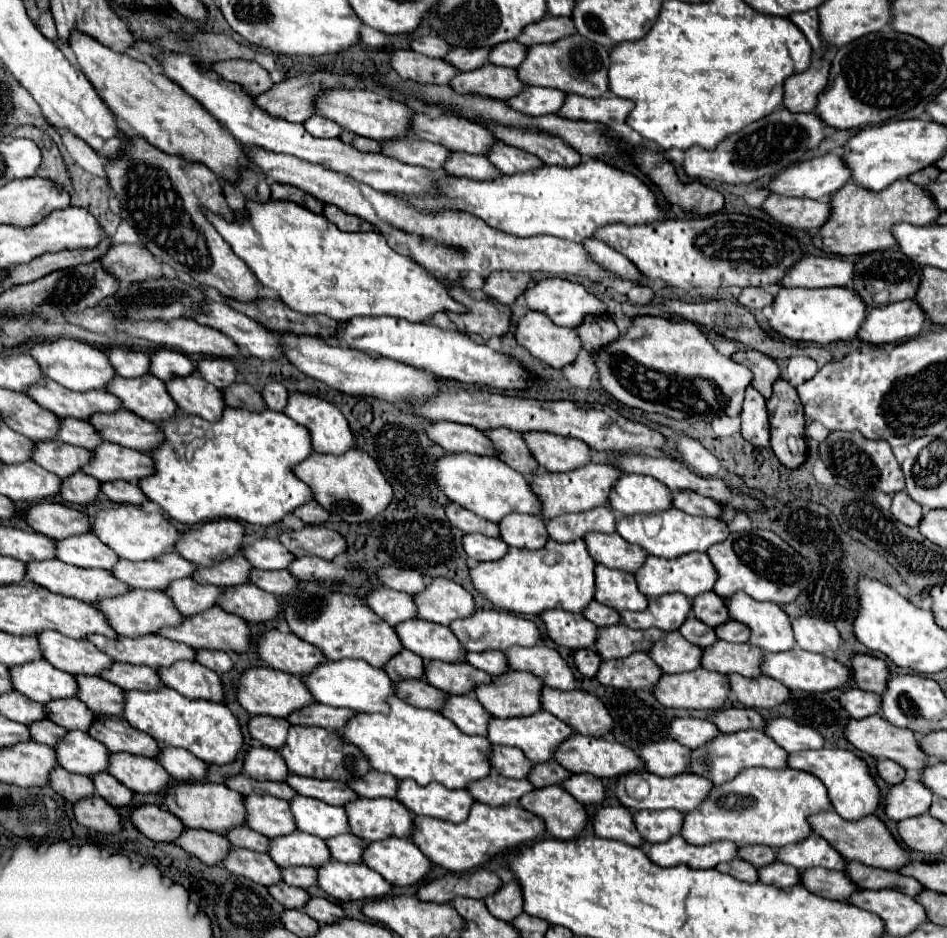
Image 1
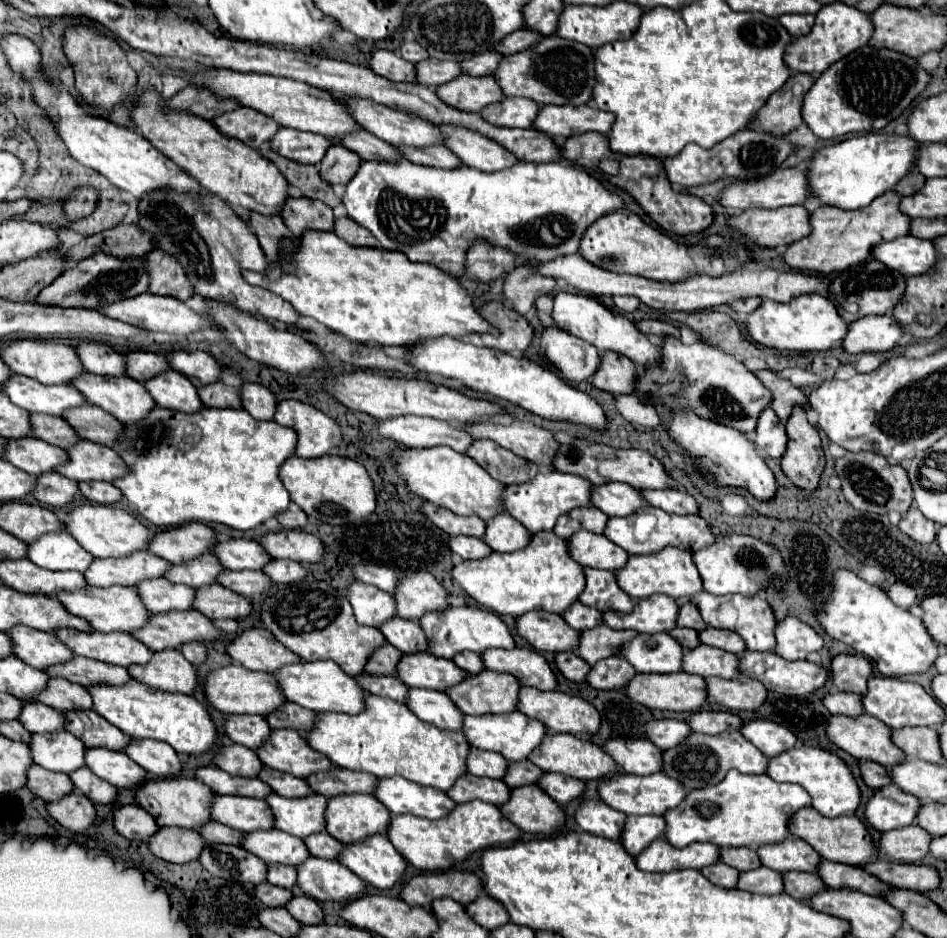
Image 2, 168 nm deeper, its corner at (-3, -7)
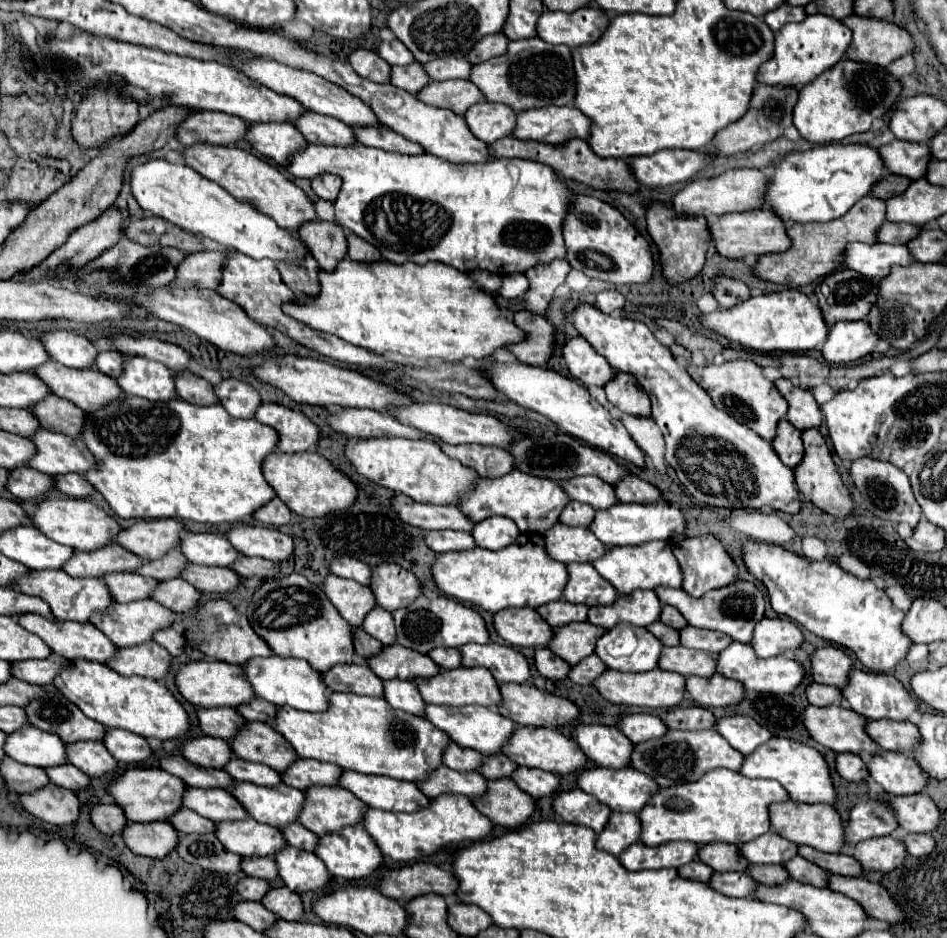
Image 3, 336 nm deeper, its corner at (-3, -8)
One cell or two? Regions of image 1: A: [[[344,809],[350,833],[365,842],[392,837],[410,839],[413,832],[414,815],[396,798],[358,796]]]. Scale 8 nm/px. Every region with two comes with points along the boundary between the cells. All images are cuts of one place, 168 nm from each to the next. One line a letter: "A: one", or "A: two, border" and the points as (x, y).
A: one

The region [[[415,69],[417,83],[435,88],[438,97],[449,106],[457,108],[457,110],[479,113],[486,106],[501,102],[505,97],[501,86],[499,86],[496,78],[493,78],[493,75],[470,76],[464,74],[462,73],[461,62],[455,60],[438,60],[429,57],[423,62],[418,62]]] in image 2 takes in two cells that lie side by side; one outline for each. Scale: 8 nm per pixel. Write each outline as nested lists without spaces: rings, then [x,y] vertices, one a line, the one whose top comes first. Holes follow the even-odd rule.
[[[429,57],[415,65],[417,83],[431,88],[451,82],[462,74],[461,62],[455,60],[438,60]]]
[[[462,73],[451,82],[441,84],[440,87],[435,88],[435,91],[449,106],[476,113],[490,104],[501,102],[505,97],[493,75],[470,76]]]

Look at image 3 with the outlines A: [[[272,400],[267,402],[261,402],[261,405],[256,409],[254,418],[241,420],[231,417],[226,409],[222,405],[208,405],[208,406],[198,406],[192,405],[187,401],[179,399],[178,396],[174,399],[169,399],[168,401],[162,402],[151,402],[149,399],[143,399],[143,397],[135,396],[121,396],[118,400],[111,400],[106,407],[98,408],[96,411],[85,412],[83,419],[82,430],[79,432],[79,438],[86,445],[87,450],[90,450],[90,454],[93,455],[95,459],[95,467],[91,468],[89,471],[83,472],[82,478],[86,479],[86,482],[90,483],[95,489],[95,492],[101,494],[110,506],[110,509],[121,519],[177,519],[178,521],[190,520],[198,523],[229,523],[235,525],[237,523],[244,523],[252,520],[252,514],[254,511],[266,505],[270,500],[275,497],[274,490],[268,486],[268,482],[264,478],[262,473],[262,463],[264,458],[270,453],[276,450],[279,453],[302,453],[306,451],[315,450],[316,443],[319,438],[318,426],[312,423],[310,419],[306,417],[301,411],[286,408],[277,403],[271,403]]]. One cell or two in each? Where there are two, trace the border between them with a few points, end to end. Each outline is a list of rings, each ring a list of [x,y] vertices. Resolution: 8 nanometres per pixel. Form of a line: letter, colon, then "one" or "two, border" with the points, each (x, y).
A: two, border (253, 418), (268, 424), (275, 431), (277, 434), (275, 447), (277, 449)

